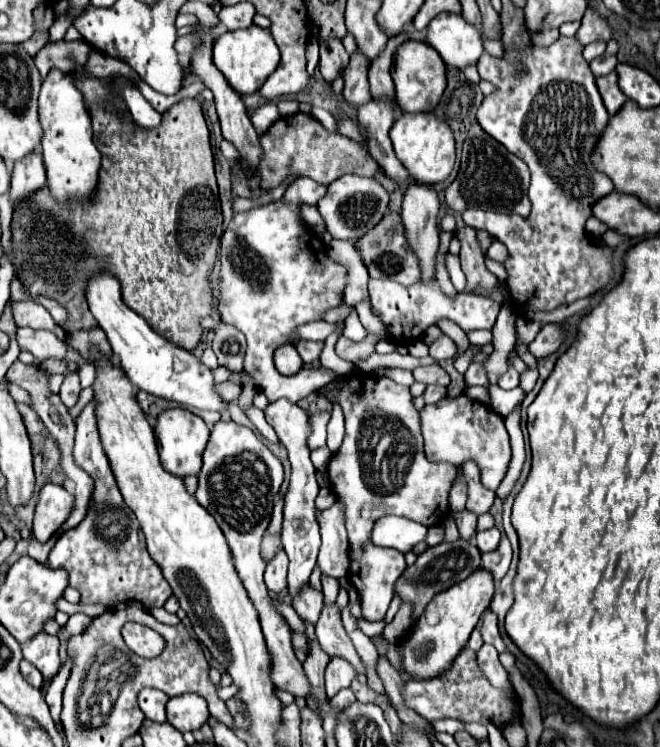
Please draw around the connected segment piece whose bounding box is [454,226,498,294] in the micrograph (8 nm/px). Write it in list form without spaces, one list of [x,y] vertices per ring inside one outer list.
[[[464,226],[454,232],[454,238],[458,238],[458,242],[460,242],[460,262],[462,262],[462,270],[464,270],[466,278],[468,278],[468,292],[474,294],[478,284],[482,284],[484,288],[492,288],[498,280],[484,266],[484,254],[478,248],[476,234],[466,232],[466,226]]]

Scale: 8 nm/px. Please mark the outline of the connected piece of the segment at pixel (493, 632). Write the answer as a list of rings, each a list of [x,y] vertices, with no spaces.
[[[488,612],[484,618],[482,618],[482,624],[480,624],[480,634],[484,638],[486,644],[492,644],[498,652],[504,652],[504,642],[500,638],[500,632],[498,632],[498,618],[494,612]]]

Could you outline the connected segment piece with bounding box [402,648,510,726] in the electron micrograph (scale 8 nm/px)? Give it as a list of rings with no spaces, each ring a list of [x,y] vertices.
[[[464,648],[452,666],[436,678],[404,680],[402,700],[408,708],[424,716],[428,722],[436,718],[456,718],[460,722],[478,722],[478,724],[494,724],[502,726],[510,718],[510,700],[502,696],[502,692],[494,692],[490,684],[486,684],[484,676],[478,672],[476,654],[470,648]]]

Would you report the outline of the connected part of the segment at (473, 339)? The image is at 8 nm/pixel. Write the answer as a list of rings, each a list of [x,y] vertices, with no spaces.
[[[470,332],[468,338],[470,338],[470,344],[476,344],[476,346],[486,346],[486,344],[492,344],[494,340],[492,332]]]

